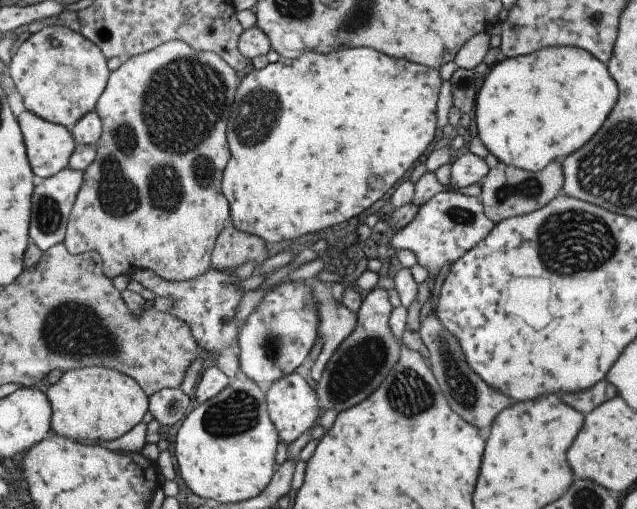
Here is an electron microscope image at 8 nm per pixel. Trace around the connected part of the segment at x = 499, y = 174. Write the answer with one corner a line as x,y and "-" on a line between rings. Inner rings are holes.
553,160
541,171
531,173
497,162
481,181
481,193
477,196
485,215
494,223
501,220
531,213
547,205
557,193
561,193
564,177
561,160

